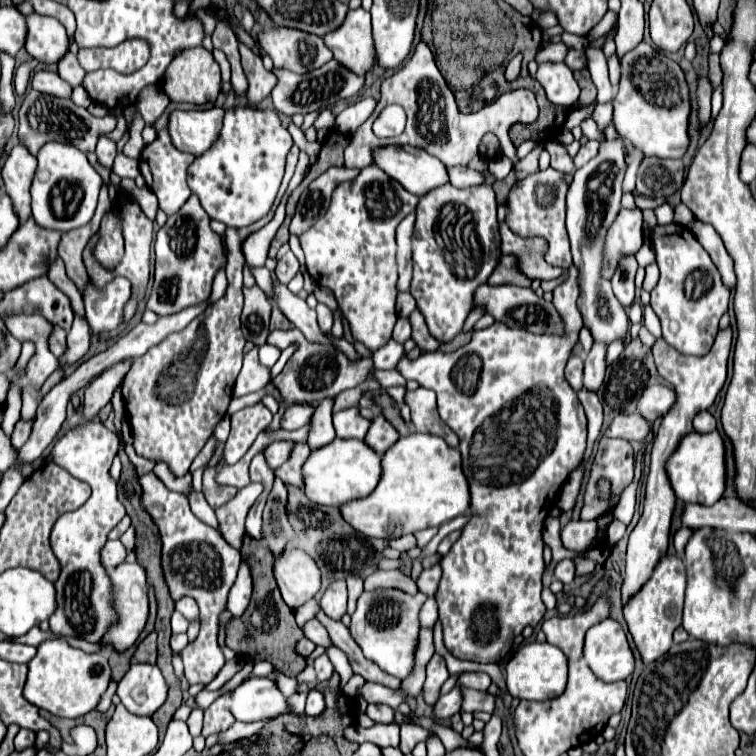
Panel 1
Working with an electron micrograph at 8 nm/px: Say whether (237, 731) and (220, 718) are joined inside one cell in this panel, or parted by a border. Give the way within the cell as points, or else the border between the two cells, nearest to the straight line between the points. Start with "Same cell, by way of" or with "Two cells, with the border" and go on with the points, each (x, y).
Two cells, with the border (206, 739), (209, 736), (212, 736), (213, 734), (220, 734), (221, 732), (228, 730), (236, 721)

